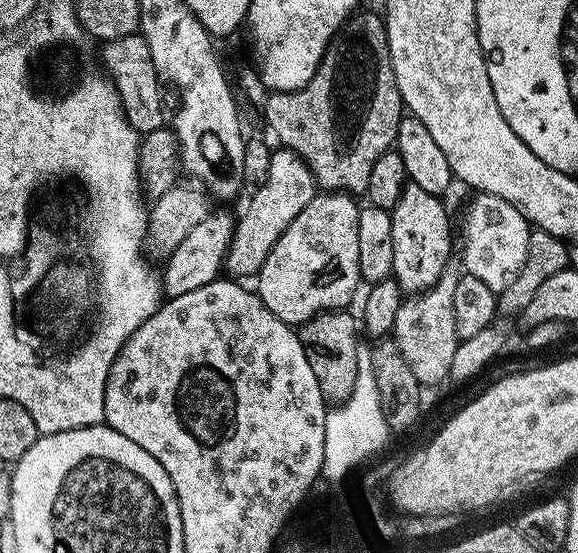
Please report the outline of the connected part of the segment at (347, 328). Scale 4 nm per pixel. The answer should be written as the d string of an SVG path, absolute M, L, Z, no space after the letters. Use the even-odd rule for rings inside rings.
M332 311L329 313L319 313L315 317L309 318L308 321L303 322L302 325L298 326L297 332L299 335L299 342L301 347L305 347L305 359L309 359L309 367L313 367L313 375L317 375L317 387L321 387L321 395L324 401L328 403L342 403L345 399L349 399L349 395L353 395L353 383L357 383L357 371L359 370L359 355L361 346L359 341L355 338L355 329L357 333L357 321L350 317L350 312L347 311Z

